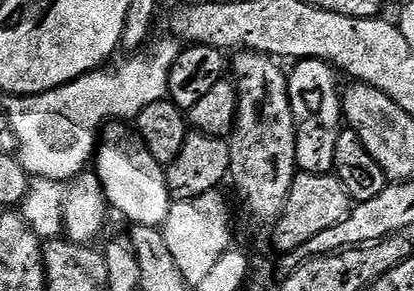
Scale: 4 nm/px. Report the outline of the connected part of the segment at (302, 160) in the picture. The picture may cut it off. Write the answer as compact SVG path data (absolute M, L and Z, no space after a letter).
M301 61L287 73L289 103L295 116L295 163L301 173L331 173L337 155L337 135L344 128L340 74L324 61Z

